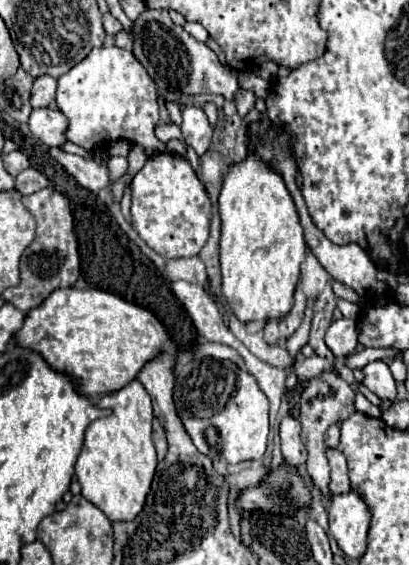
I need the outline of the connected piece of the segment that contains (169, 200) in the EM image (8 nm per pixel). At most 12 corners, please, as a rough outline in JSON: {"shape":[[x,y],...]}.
{"shape":[[181,155],[149,157],[131,183],[139,237],[197,255],[211,201]]}

